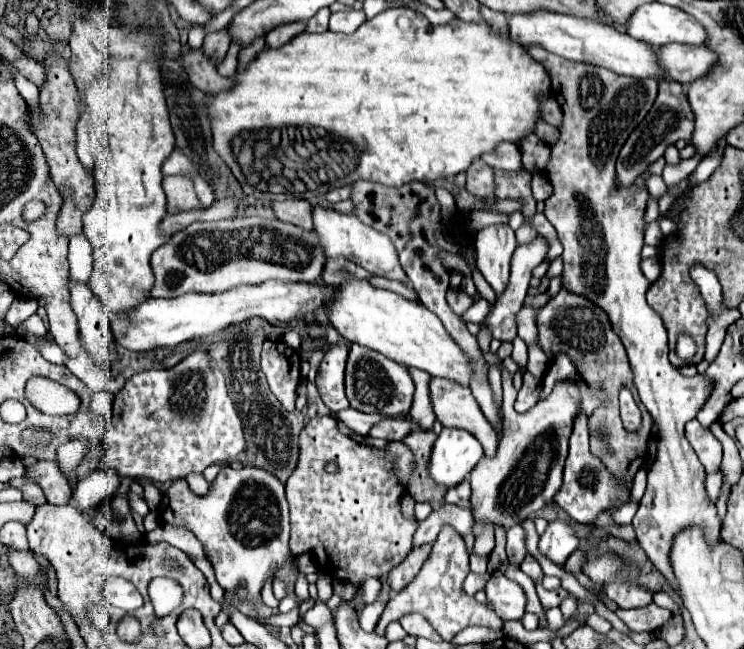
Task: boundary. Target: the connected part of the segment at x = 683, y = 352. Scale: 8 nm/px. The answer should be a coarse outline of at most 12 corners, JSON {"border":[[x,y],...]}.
{"border":[[680,334],[675,353],[681,359],[695,355],[693,337]]}

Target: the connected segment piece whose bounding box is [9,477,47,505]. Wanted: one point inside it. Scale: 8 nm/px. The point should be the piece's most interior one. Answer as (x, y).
(32, 493)

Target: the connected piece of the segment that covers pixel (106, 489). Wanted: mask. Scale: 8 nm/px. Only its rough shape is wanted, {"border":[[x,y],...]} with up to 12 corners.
{"border":[[91,471],[77,481],[75,501],[83,515],[115,495],[115,471]]}

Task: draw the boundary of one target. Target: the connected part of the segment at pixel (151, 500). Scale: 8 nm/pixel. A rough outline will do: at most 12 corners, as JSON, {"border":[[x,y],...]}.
{"border":[[145,483],[143,497],[151,509],[161,503],[161,491],[153,483]]}

